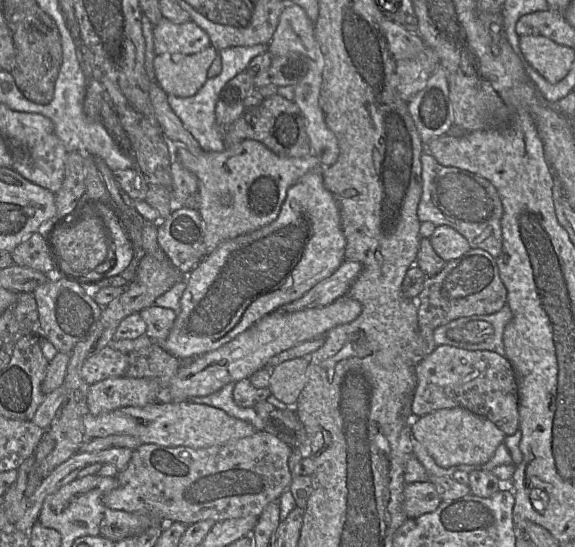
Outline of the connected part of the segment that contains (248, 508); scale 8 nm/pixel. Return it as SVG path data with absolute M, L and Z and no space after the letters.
M256 431L251 436L224 445L201 449L142 443L133 450L127 468L116 475L118 487L104 495L102 502L113 510L146 512L158 515L166 523L177 521L185 525L203 520L216 523L249 515L259 517L269 503L279 500L281 495L289 490L292 473L288 460L292 449L265 431Z

